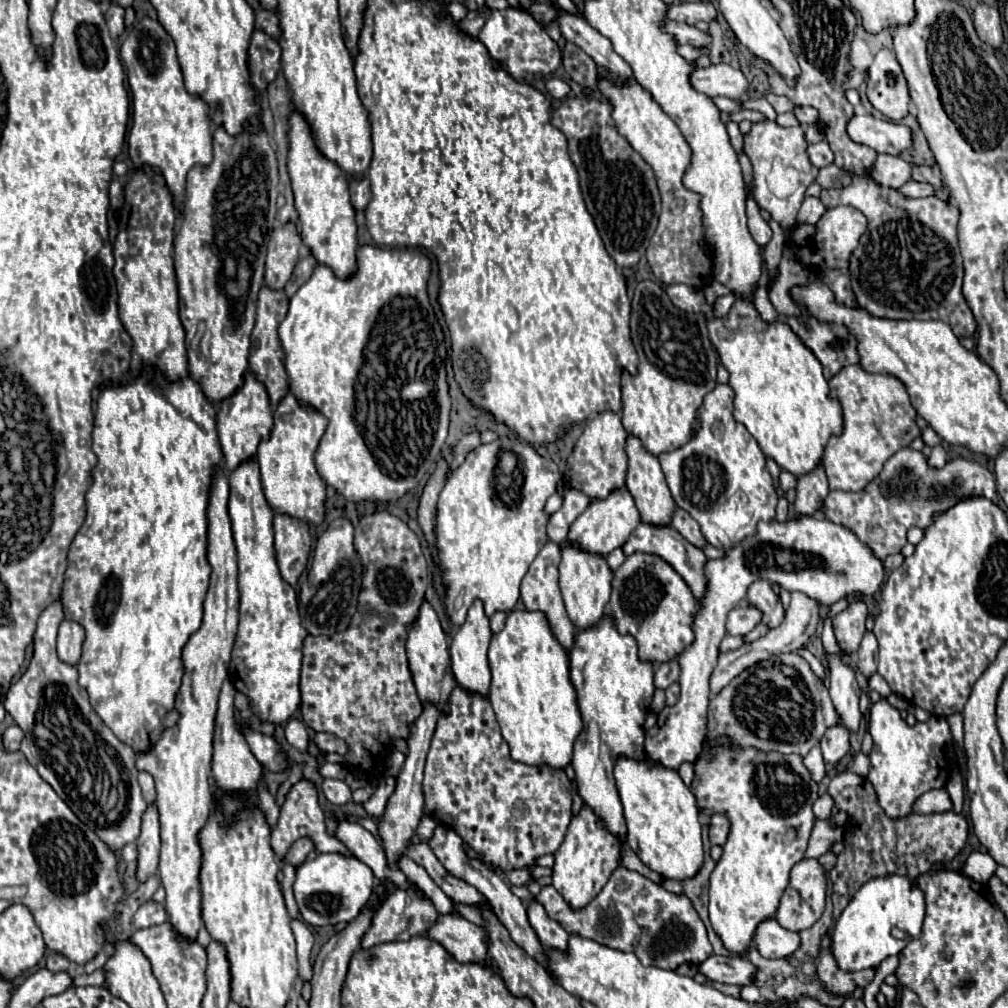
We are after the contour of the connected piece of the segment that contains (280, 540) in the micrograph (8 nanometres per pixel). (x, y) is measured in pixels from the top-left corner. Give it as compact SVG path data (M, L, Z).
M275 515L273 527L275 527L275 555L281 577L295 587L299 575L307 565L311 551L309 529L303 521L297 521L287 515Z

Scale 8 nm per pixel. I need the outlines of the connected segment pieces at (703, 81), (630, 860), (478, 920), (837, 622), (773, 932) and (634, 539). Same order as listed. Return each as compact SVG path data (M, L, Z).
M691 61L691 87L695 91L705 93L709 97L729 97L729 99L747 99L747 79L739 69L733 69L731 65L709 65L699 67L695 61Z
M625 847L623 849L625 851L625 857L623 857L623 865L627 867L627 869L633 869L633 871L637 871L637 873L641 873L641 875L645 875L647 879L651 879L653 883L657 883L657 885L661 885L663 883L663 879L655 873L655 871L651 871L647 865L643 865L641 861L639 861L639 857L629 849L629 847Z
M455 905L457 907L457 911L467 919L467 921L471 921L471 923L475 923L475 925L483 925L483 915L479 915L479 911L475 909L475 907L465 907L465 905Z
M861 599L851 601L849 607L833 619L833 631L843 651L847 653L859 651L859 643L865 635L865 619L867 619L867 605Z
M775 919L763 921L755 933L755 947L765 959L789 957L799 949L799 943L799 933L783 929Z
M639 523L637 529L627 539L627 543L623 545L625 557L629 557L629 555L633 555L637 551L649 553L649 555L659 555L661 559L665 559L683 577L683 581L693 591L695 599L697 601L703 599L703 591L707 589L707 577L705 577L705 571L703 571L703 567L707 563L707 557L705 557L703 551L699 551L697 547L687 543L687 539L683 539L673 527L653 527L653 525L647 525L647 523Z

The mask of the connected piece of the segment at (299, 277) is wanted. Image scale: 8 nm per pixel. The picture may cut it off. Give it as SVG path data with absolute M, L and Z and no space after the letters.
M307 257L307 259L303 259L303 261L297 263L297 267L295 267L291 279L289 279L287 285L285 285L285 295L287 295L287 299L291 299L291 295L295 295L295 291L311 277L311 271L315 271L315 263L317 263L317 261L315 261L313 257Z

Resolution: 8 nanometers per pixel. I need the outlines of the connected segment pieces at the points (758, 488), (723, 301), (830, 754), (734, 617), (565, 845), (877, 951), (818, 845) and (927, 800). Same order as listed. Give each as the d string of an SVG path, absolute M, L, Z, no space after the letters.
M717 385L705 397L699 409L701 429L693 435L693 439L671 453L659 455L659 463L677 507L683 507L683 511L687 511L699 523L707 543L725 551L731 551L735 543L729 541L729 537L711 523L711 513L719 505L727 503L733 495L739 493L747 499L747 511L753 515L753 525L757 521L775 519L777 507L777 495L767 471L765 455L759 449L755 437L733 419L733 397L735 393L729 385Z
M725 295L725 297L719 297L717 301L715 301L715 311L713 311L713 319L719 319L719 317L725 317L727 313L729 313L729 309L731 309L731 305L735 303L735 297L733 295Z
M829 727L821 739L825 763L837 763L849 751L849 731L845 727Z
M743 599L743 603L739 603L739 607L735 607L727 615L727 633L729 635L747 635L761 623L761 619L763 619L763 613L757 607L751 607L751 603L747 603L747 599Z
M583 805L579 815L571 819L567 835L555 853L553 887L563 895L563 899L567 899L567 903L571 903L571 907L575 909L585 907L605 887L607 879L611 877L619 861L621 861L619 841L611 833L607 833L601 821L593 815L593 811Z
M885 875L879 879L871 879L867 881L851 899L851 903L845 907L845 911L841 913L841 917L835 923L835 931L833 931L833 955L839 963L841 969L845 971L859 971L859 969L867 969L873 967L877 969L887 957L891 955L899 955L901 949L905 947L907 941L899 941L891 935L891 929L897 927L901 931L905 931L911 939L919 937L921 933L921 923L925 919L925 895L923 889L915 883L915 879L911 879L909 875Z
M817 821L815 827L813 827L813 833L811 833L811 839L809 839L809 847L805 852L805 858L818 859L829 851L831 843L835 841L841 841L843 839L843 829L835 829L831 827L827 821Z
M931 789L915 801L913 809L915 813L943 813L943 811L951 811L953 803L947 789Z

